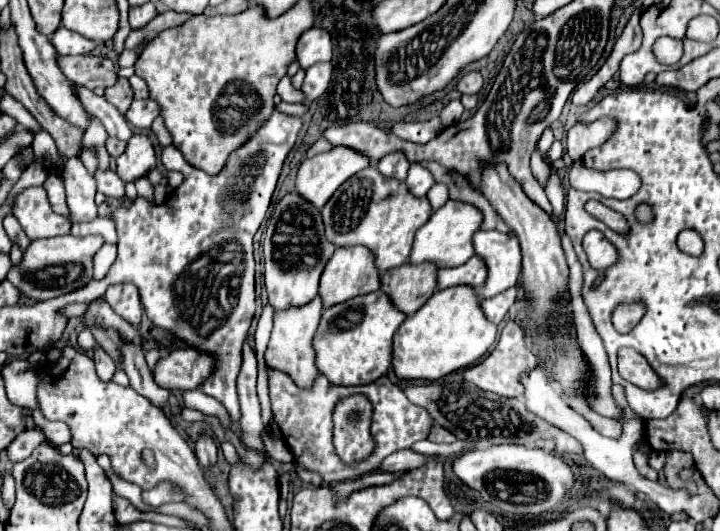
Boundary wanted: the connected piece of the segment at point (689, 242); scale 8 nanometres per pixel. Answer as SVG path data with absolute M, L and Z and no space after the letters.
M684 230L680 236L678 236L678 248L686 254L692 254L692 256L700 256L702 250L704 250L704 242L700 236L694 234L694 230Z

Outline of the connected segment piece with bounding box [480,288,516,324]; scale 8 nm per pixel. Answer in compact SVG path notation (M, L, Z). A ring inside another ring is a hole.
M508 288L504 290L502 294L496 294L492 298L486 298L486 300L480 300L480 308L484 312L484 316L494 322L494 324L500 324L502 318L506 316L508 308L514 304L516 300L516 288Z

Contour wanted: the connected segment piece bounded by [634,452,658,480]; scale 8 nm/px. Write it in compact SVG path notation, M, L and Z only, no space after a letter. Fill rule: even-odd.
M634 452L634 464L636 464L636 470L638 470L644 478L648 478L648 480L658 480L658 472L652 470L652 468L648 466L648 458L646 458L646 454L642 454L642 452Z

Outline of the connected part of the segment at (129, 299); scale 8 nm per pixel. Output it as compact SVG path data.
M130 282L108 286L104 300L126 322L130 322L132 326L138 326L140 324L140 318L142 318L144 308L140 304L140 294L138 294L136 286L132 286Z

